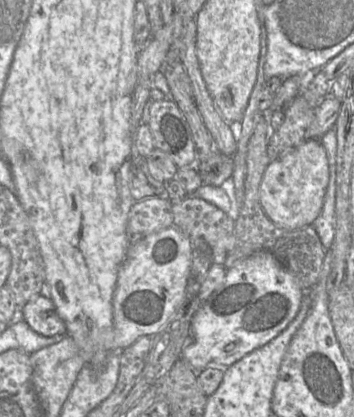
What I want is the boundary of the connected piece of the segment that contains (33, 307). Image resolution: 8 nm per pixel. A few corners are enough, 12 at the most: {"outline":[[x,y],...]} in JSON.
{"outline":[[47,295],[19,309],[36,333],[66,335],[66,325]]}

